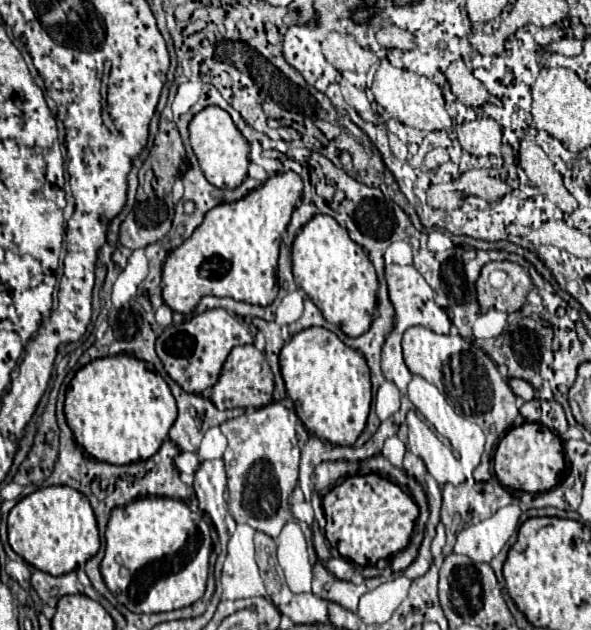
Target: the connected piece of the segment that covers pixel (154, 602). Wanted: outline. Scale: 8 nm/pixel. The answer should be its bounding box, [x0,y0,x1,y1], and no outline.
[102,498,212,612]

